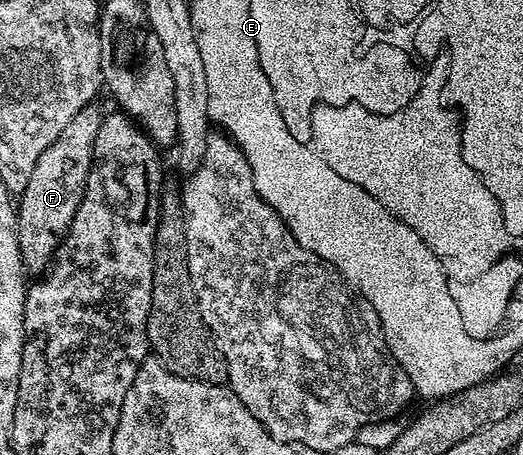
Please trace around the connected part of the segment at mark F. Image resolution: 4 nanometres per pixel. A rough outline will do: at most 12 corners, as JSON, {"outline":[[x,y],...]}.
{"outline":[[84,105],[17,197],[20,258],[49,269],[70,229],[104,115]]}

